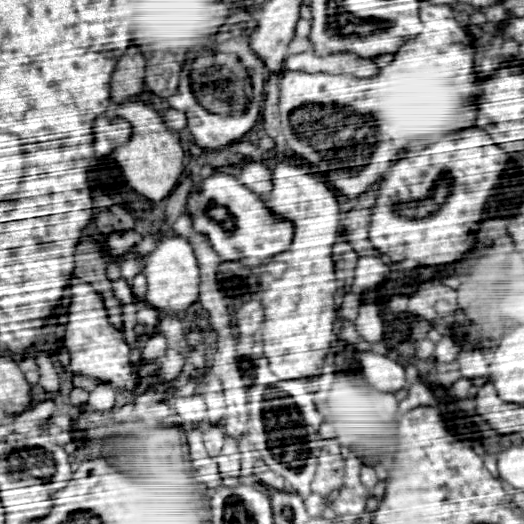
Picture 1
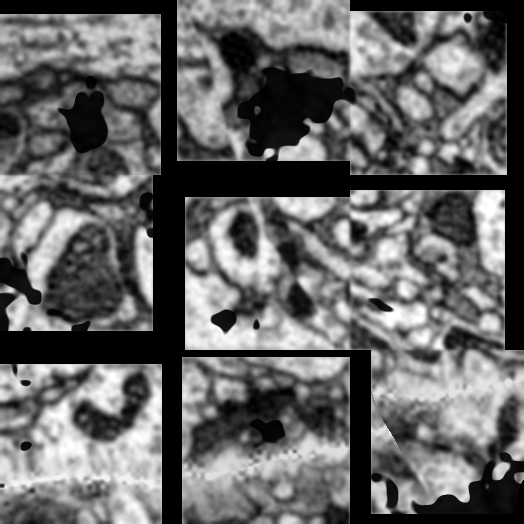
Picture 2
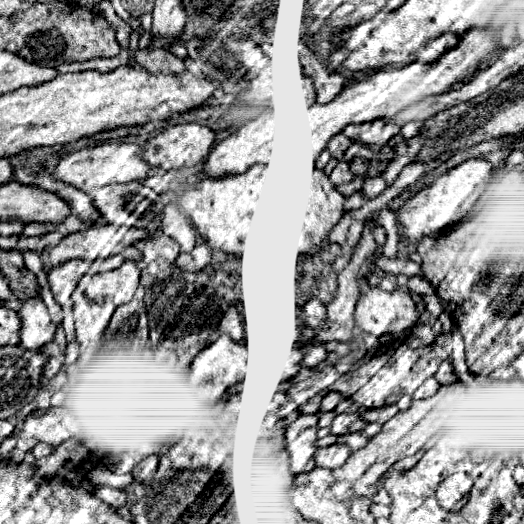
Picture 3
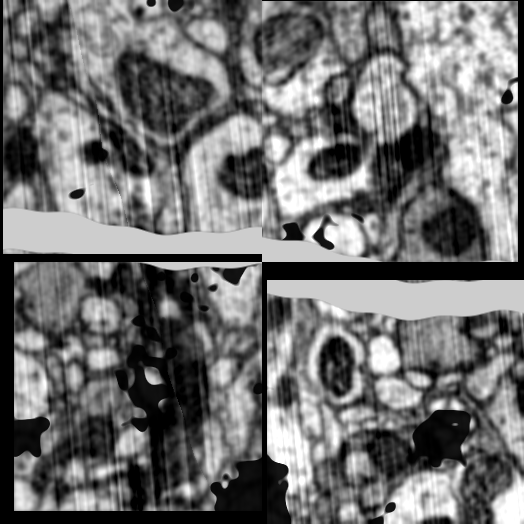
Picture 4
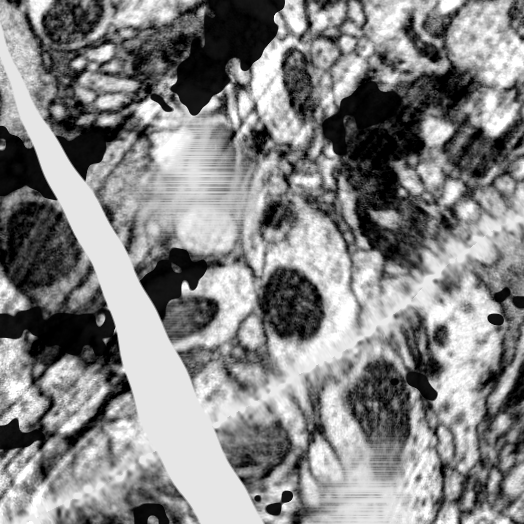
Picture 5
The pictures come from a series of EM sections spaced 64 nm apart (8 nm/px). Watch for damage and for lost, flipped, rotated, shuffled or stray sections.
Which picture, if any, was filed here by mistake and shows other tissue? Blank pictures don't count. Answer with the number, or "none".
3

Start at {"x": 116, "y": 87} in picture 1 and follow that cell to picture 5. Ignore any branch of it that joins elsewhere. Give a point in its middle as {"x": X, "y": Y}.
{"x": 56, "y": 458}

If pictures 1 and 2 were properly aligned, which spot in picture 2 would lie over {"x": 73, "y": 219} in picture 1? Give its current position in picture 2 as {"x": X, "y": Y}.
{"x": 289, "y": 41}

